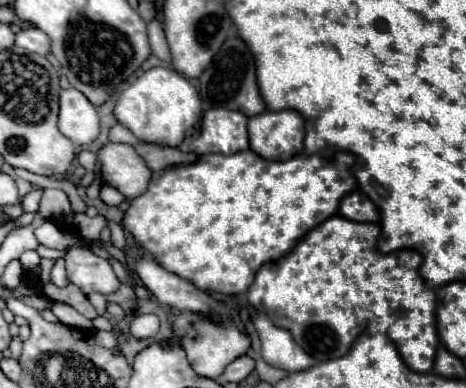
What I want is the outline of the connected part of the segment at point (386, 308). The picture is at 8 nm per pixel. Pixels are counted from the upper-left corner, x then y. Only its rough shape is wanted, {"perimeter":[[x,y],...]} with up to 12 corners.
{"perimeter":[[332,216],[266,262],[246,300],[316,360],[372,316],[430,372],[422,256]]}

